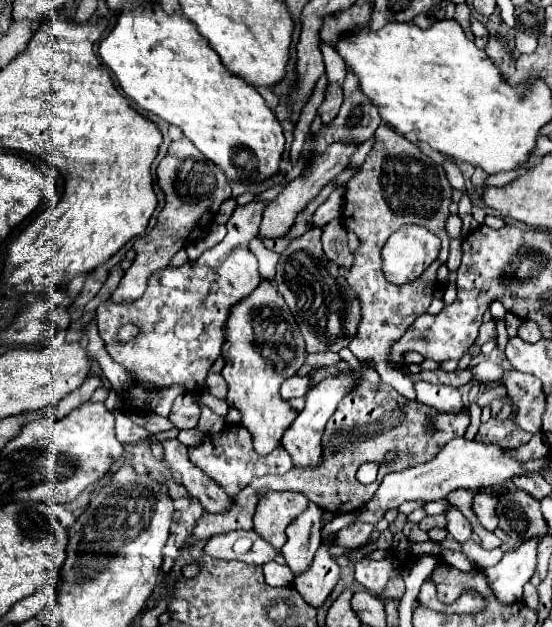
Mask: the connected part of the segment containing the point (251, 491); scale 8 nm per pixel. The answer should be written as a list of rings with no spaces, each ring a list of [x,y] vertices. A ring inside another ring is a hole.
[[[364,381],[360,383],[360,387],[356,387],[356,391],[352,391],[340,401],[340,407],[334,411],[332,419],[328,421],[322,435],[324,463],[320,463],[320,467],[294,467],[286,475],[274,475],[274,477],[266,475],[266,477],[254,479],[244,491],[238,493],[238,497],[234,499],[234,505],[226,513],[220,513],[220,515],[204,513],[202,519],[196,523],[192,537],[180,551],[186,551],[196,541],[210,539],[212,535],[218,535],[218,533],[228,533],[234,529],[246,529],[246,531],[252,529],[252,515],[256,511],[256,503],[260,503],[260,499],[268,491],[304,491],[304,495],[312,503],[316,503],[322,511],[330,511],[334,515],[352,513],[360,509],[364,503],[368,503],[368,499],[372,499],[382,477],[394,471],[394,467],[400,463],[400,455],[398,459],[388,463],[386,453],[418,451],[418,449],[438,453],[440,447],[444,447],[444,443],[448,443],[450,439],[462,437],[468,425],[470,425],[470,415],[466,407],[458,413],[442,413],[424,403],[404,399],[386,383],[374,385]],[[430,417],[434,419],[432,421],[434,435],[426,435]],[[422,441],[426,441],[426,447],[422,447]],[[368,461],[378,465],[378,479],[372,485],[362,485],[356,479],[356,471],[362,463],[368,463]]]

